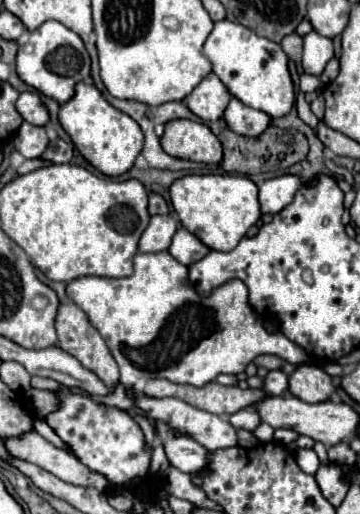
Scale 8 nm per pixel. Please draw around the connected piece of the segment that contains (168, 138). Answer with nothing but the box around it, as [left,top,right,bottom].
[161,119,223,163]

